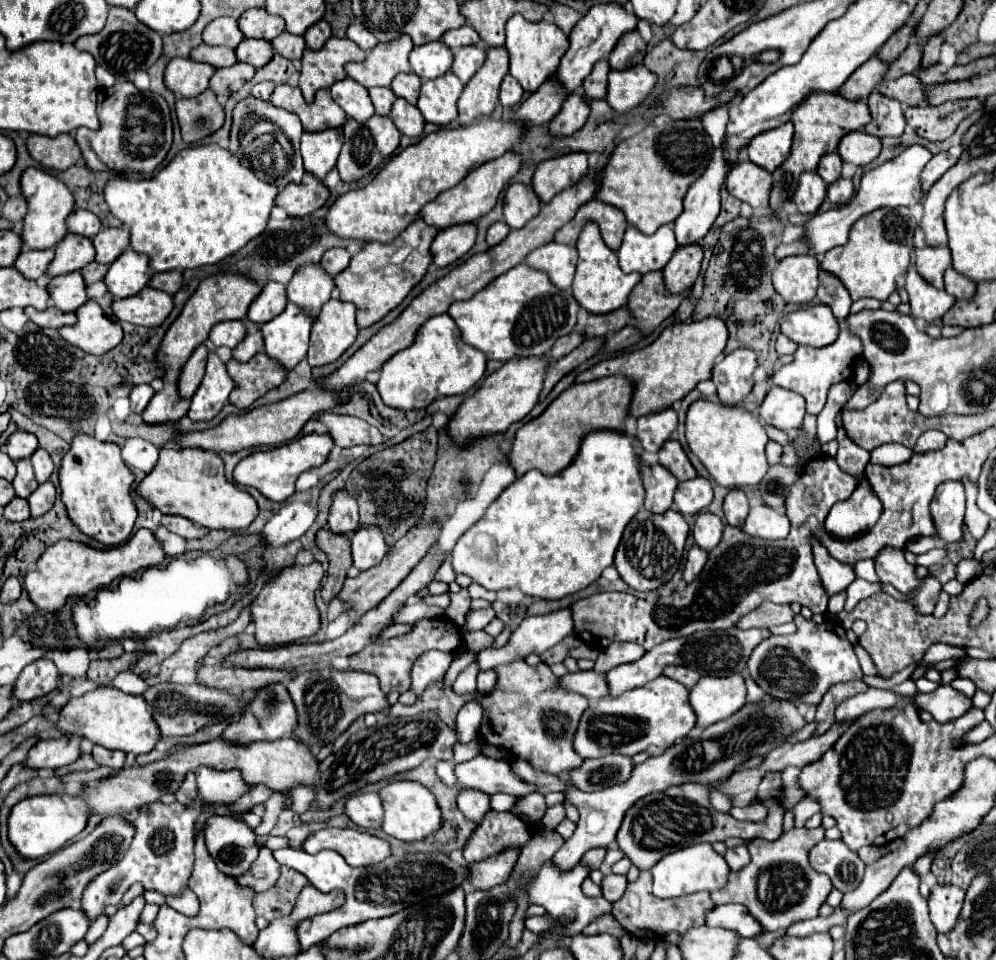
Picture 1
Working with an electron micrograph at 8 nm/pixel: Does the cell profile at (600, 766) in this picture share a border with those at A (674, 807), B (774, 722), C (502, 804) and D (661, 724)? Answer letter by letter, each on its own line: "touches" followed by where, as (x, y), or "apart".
A: apart
B: touches (603, 788)
C: apart
D: touches (608, 754)

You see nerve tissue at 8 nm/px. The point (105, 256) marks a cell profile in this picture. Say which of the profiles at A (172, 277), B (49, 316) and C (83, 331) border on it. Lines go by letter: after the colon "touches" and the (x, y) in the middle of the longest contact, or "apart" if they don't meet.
A: apart
B: apart
C: apart

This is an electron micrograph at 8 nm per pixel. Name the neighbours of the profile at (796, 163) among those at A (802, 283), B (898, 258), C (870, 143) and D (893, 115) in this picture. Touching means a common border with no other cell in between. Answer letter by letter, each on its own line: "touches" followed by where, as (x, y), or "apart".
A: apart
B: apart
C: touches (846, 134)
D: touches (869, 113)

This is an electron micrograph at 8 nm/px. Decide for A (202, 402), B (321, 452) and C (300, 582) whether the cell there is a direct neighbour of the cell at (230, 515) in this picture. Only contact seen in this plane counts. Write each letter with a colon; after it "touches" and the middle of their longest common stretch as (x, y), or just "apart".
A: apart
B: touches (238, 485)
C: apart

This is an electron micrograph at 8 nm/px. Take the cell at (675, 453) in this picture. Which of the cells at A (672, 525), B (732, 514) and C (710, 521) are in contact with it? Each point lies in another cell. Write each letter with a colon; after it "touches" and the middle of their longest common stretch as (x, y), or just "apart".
A: apart
B: apart
C: apart

